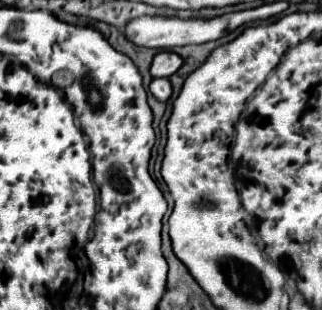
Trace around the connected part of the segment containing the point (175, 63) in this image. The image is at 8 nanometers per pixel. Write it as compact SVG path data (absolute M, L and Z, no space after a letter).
M161 51L153 57L153 63L151 63L151 77L171 77L179 67L181 67L181 57L177 53L167 53L167 51Z

